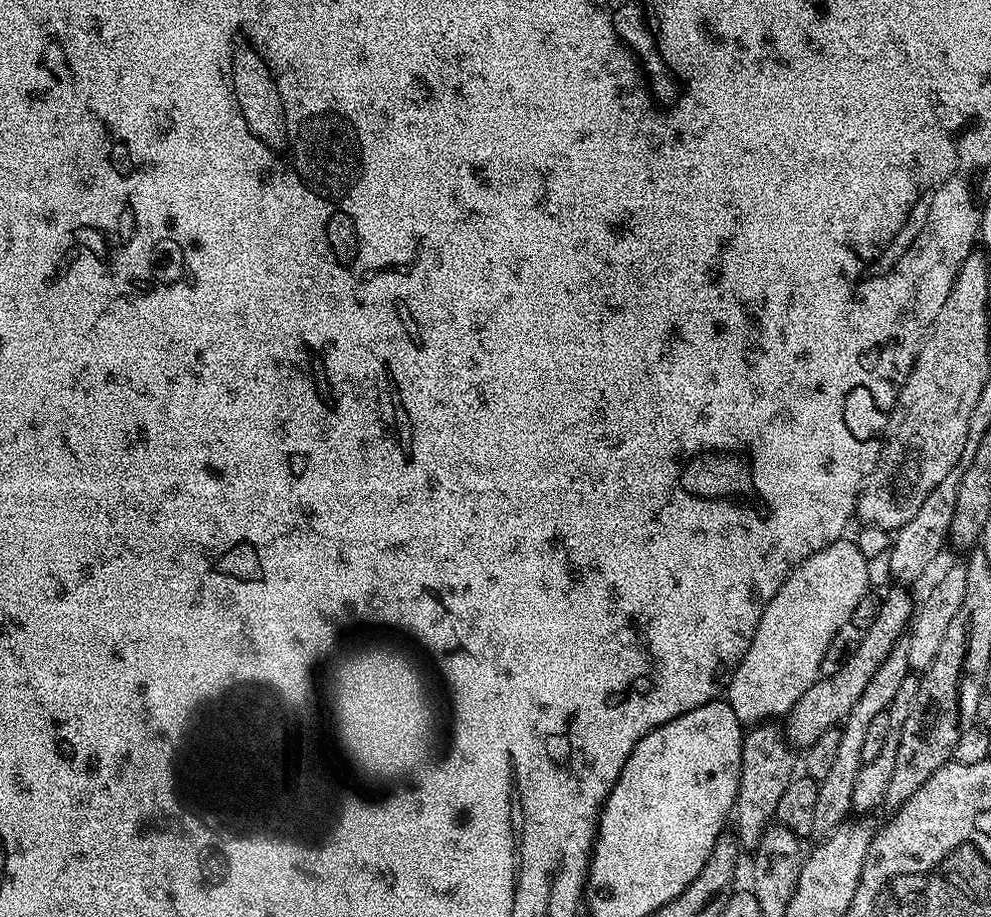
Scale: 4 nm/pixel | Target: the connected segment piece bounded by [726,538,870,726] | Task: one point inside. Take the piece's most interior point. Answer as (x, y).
(783, 660)

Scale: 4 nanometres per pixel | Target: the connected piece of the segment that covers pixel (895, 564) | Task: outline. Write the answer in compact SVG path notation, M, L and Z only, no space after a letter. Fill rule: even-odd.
M958 466L950 474L946 474L946 478L942 478L942 482L938 482L938 486L930 490L926 502L922 502L922 506L918 509L918 514L914 514L914 518L910 518L910 522L906 522L906 526L902 526L895 533L886 561L888 560L888 568L892 571L893 578L901 585L909 586L908 584L914 583L935 562L936 555L946 548L950 522L954 522L954 502L958 498L958 482L962 482L963 473L963 467Z

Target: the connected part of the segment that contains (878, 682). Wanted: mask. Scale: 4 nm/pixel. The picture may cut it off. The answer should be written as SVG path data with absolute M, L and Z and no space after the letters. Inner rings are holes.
M901 638L894 650L886 654L886 662L870 678L866 690L862 690L862 698L854 702L850 714L845 718L840 728L838 740L838 751L834 757L834 763L826 778L818 782L818 799L814 805L814 833L817 837L823 838L843 824L845 820L853 815L852 798L854 796L854 781L858 779L858 770L864 765L862 762L862 746L866 743L866 730L870 721L878 718L894 702L894 694L898 694L898 686L902 686L904 679L910 675L910 646L907 639Z

